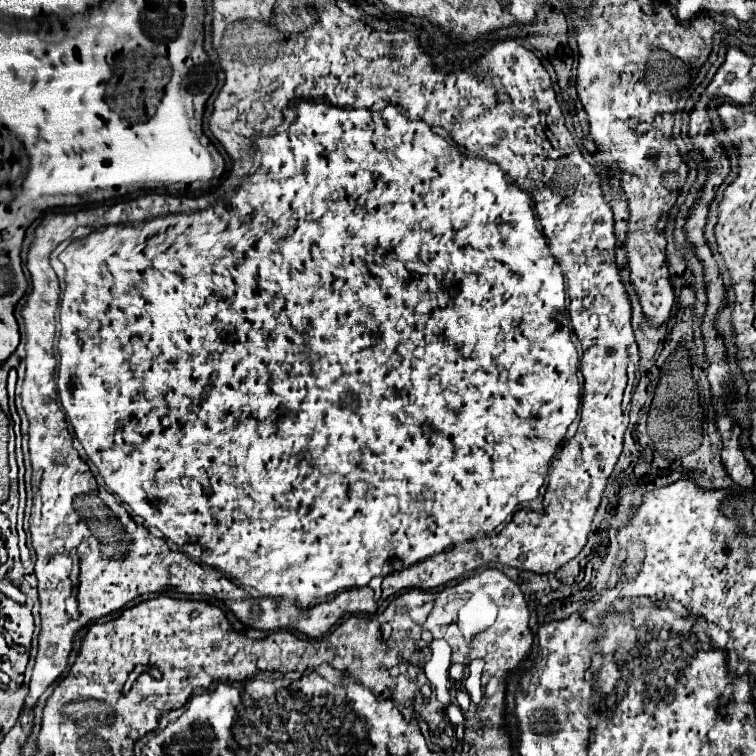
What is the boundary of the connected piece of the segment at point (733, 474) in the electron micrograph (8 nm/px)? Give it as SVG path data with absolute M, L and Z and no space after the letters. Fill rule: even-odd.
M735 426L731 432L731 438L725 442L725 448L721 450L721 462L727 472L727 476L741 488L741 490L753 490L753 470L743 458L741 446L739 446L739 434L741 430Z

